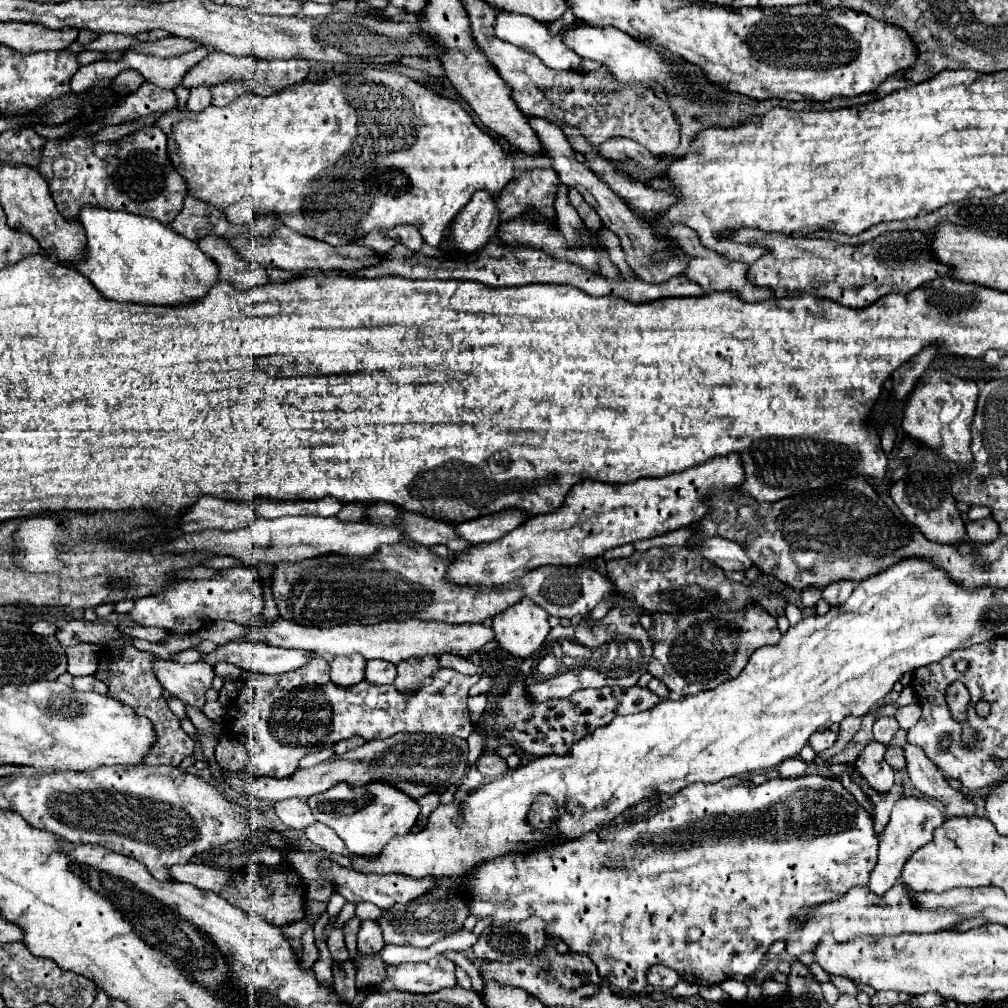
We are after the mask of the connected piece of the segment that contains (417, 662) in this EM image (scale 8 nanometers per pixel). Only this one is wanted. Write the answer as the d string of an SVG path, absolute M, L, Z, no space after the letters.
M421 656L421 658L409 658L397 664L397 678L395 688L399 688L403 694L409 694L413 688L419 688L421 682L439 670L437 656Z

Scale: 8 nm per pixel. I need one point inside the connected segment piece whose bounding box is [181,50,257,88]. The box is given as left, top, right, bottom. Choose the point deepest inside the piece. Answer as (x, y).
(218, 67)

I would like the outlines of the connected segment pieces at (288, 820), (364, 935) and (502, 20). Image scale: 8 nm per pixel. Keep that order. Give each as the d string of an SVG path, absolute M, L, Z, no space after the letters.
M299 798L281 800L273 808L275 808L277 816L281 818L281 822L291 830L303 830L313 820L311 818L311 808L307 806L307 802L299 800Z
M365 920L361 922L359 938L357 938L357 948L361 954L377 954L385 946L385 940L381 936L381 928L375 920Z
M499 12L493 30L497 38L537 54L553 70L579 70L581 58L565 46L561 32L551 36L545 24L531 16Z

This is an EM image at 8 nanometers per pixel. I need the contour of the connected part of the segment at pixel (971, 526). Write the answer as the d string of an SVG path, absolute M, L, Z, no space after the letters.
M993 518L967 522L967 536L975 544L991 544L999 538L999 524Z

